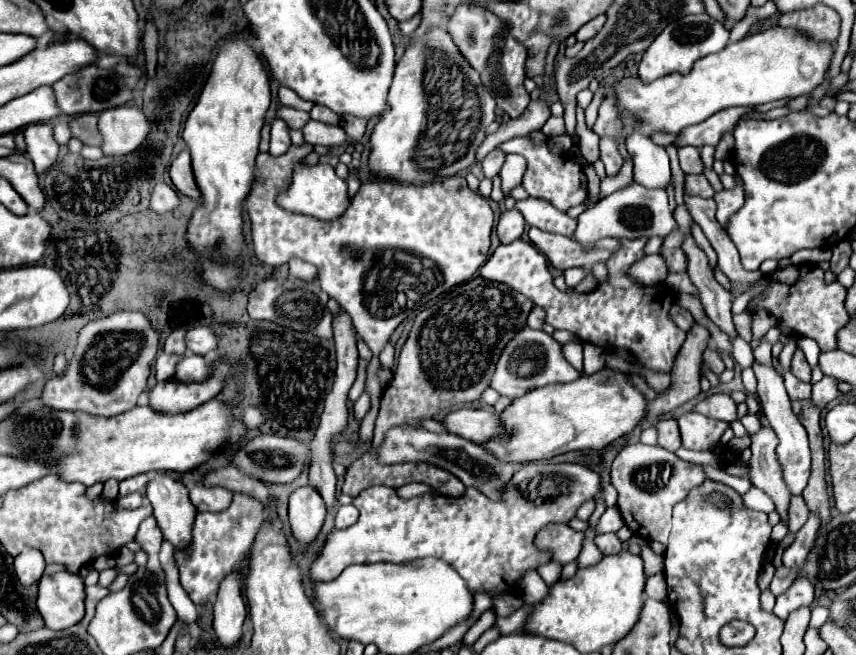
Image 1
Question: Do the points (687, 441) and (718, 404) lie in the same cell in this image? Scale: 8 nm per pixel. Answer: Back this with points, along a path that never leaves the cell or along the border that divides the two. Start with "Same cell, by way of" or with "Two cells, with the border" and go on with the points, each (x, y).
Two cells, with the border (693, 413), (702, 414), (706, 417), (715, 420), (725, 421), (729, 424)

